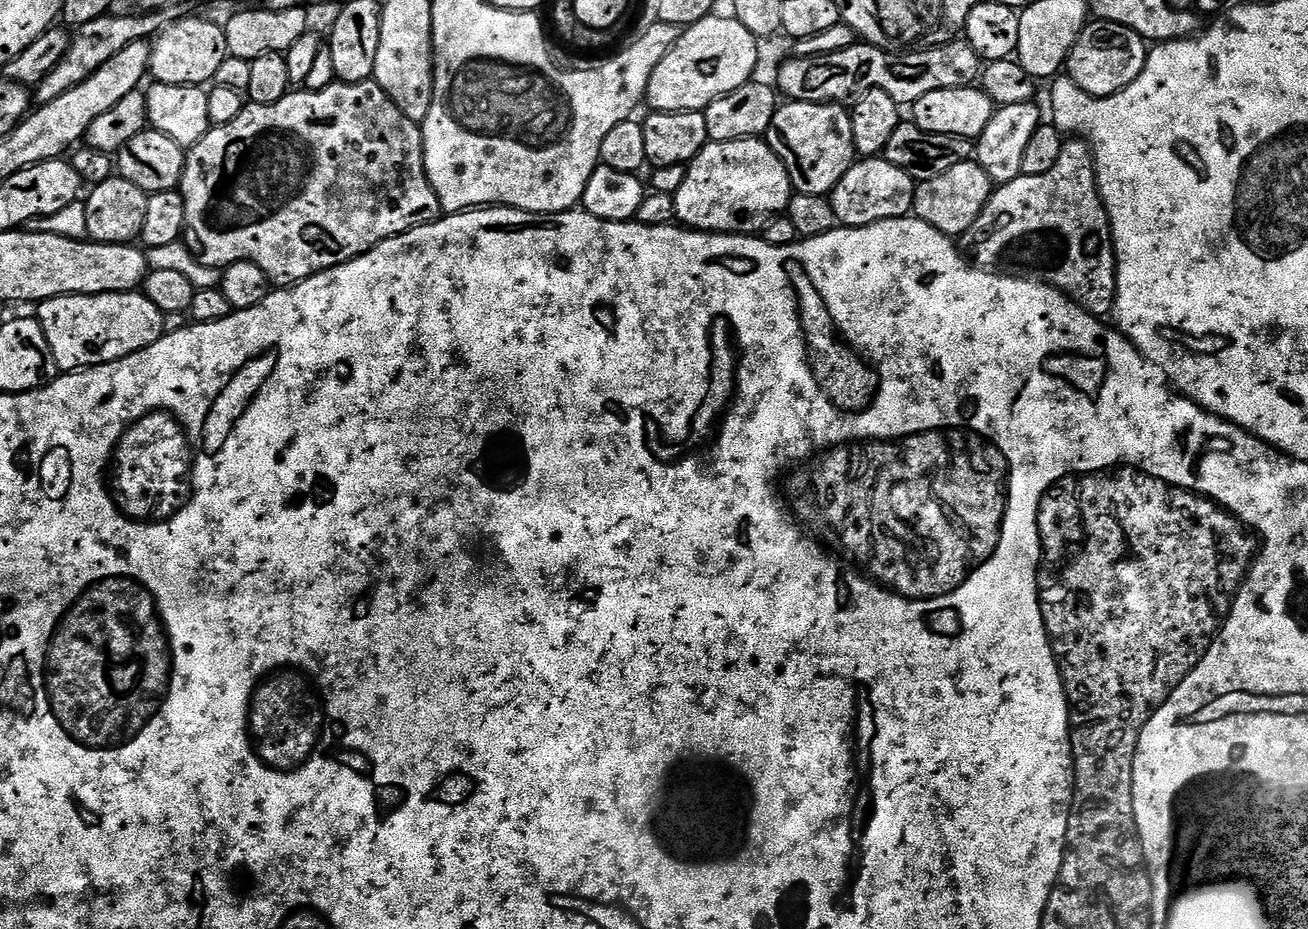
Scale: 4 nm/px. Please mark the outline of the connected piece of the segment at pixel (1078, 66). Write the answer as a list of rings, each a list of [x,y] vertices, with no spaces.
[[[1093,19],[1084,25],[1070,50],[1066,75],[1086,94],[1097,98],[1113,96],[1142,74],[1149,51],[1149,45],[1134,30],[1109,20]]]

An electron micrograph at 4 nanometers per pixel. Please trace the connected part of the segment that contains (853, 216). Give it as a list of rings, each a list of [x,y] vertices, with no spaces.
[[[860,158],[842,174],[842,182],[834,186],[830,201],[834,208],[837,225],[845,228],[861,228],[890,218],[902,218],[912,212],[913,196],[917,181],[898,170],[894,162],[883,158]]]

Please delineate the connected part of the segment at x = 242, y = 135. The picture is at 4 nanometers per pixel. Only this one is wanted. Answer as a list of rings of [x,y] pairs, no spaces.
[[[363,80],[357,84],[333,82],[329,88],[317,92],[292,90],[273,104],[249,103],[234,118],[234,122],[226,122],[209,127],[208,133],[187,149],[184,158],[184,169],[178,189],[184,203],[184,234],[182,244],[191,252],[194,259],[202,266],[221,270],[234,262],[249,260],[254,266],[262,266],[269,281],[276,286],[291,286],[318,274],[322,270],[330,270],[334,266],[344,264],[348,260],[366,254],[383,240],[391,236],[401,236],[423,224],[432,224],[441,219],[442,209],[434,190],[424,172],[424,139],[420,137],[420,125],[416,124],[378,86],[375,80]]]

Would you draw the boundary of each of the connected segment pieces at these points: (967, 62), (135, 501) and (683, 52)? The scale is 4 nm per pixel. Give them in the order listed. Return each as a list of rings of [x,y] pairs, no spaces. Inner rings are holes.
[[[954,38],[948,44],[937,44],[935,48],[921,48],[907,52],[883,52],[872,44],[857,42],[846,50],[831,52],[825,56],[792,56],[776,72],[775,87],[781,97],[789,101],[801,100],[815,104],[851,105],[864,92],[872,88],[886,90],[890,98],[894,98],[901,105],[910,106],[922,94],[931,94],[934,90],[950,90],[951,88],[971,88],[979,81],[982,71],[982,61],[977,52],[963,39]]]
[[[151,412],[131,424],[116,444],[110,461],[110,491],[116,507],[130,520],[169,520],[190,496],[190,441],[179,420],[166,412]]]
[[[713,14],[702,18],[702,22],[694,22],[681,31],[678,42],[668,51],[666,58],[654,66],[654,74],[650,74],[650,86],[646,104],[652,112],[703,112],[718,98],[730,94],[730,90],[738,90],[738,86],[749,83],[756,72],[756,63],[760,60],[758,37],[750,34],[742,22],[731,15]]]

